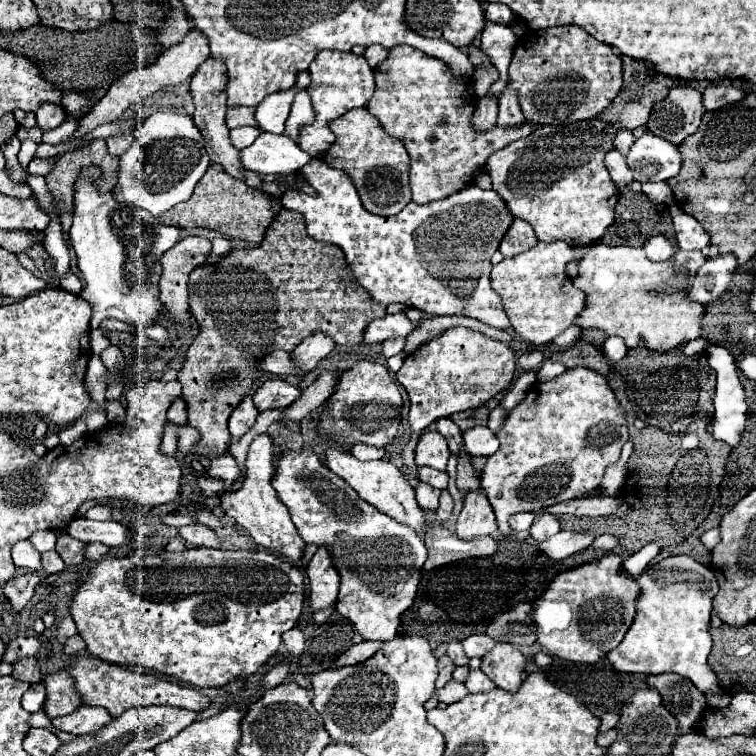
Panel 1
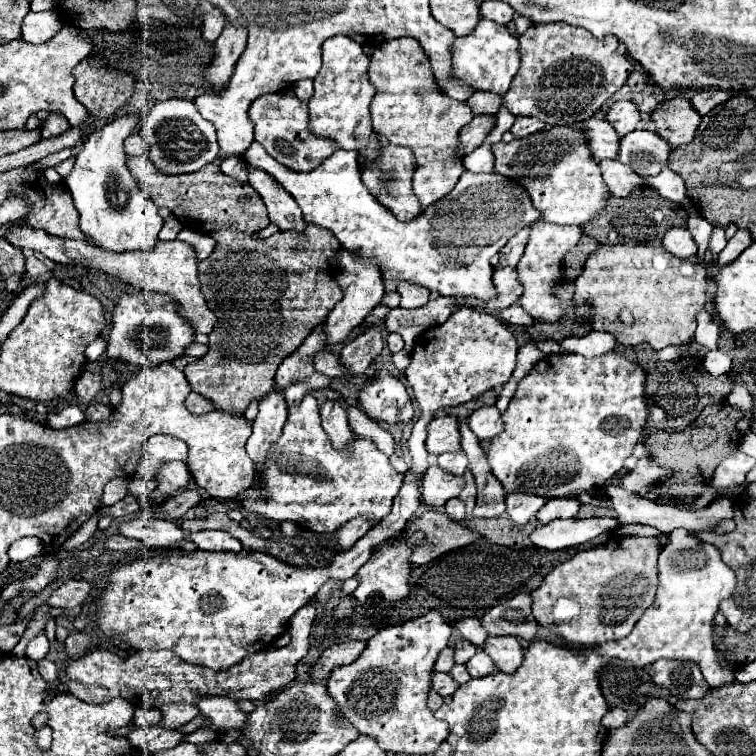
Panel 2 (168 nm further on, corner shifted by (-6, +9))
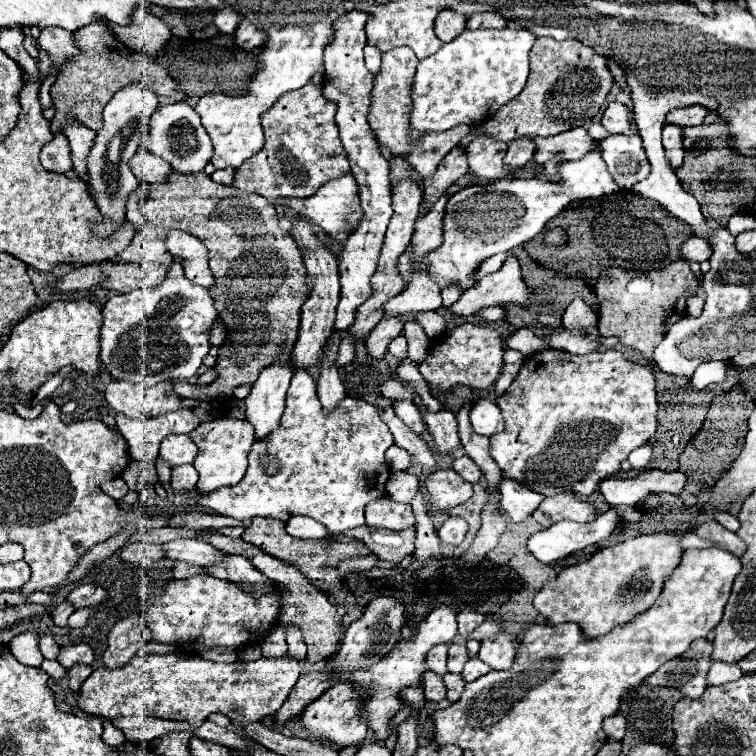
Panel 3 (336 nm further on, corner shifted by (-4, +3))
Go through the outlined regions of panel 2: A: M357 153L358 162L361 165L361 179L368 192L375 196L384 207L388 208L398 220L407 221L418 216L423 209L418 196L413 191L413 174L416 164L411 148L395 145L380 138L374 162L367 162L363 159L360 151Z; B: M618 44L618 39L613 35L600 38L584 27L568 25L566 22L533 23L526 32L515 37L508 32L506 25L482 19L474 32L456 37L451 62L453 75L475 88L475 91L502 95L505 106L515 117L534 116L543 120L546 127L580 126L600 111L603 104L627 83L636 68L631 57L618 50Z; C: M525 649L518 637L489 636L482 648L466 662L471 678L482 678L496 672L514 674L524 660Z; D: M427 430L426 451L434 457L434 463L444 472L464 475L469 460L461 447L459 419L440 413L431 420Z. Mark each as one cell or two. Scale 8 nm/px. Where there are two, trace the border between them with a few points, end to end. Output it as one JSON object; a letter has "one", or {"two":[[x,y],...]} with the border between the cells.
{"A":"one","B":{"two":[[518,37],[517,54],[519,63],[509,83],[509,88],[502,95]]},"C":{"two":[[481,648],[491,659],[498,671]]},"D":{"two":[[461,451],[440,453],[434,457]]}}

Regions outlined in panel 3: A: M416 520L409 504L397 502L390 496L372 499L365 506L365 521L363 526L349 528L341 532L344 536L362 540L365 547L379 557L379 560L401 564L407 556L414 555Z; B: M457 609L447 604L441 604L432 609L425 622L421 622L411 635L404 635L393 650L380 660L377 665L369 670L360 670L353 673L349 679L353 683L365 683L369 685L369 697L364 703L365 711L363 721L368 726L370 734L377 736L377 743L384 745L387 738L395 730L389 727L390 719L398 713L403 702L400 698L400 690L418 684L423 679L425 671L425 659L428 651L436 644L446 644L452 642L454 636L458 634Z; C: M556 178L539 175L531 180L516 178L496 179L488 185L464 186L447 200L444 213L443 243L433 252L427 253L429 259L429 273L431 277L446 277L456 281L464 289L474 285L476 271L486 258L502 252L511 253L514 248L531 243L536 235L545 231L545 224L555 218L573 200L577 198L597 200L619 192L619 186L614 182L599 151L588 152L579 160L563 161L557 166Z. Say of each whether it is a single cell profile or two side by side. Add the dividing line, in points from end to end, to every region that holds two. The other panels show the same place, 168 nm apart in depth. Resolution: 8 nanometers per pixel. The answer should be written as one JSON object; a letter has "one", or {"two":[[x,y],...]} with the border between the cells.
{"A":{"two":[[364,524],[386,527],[393,530],[408,526],[414,527]]},"B":"one","C":"one"}

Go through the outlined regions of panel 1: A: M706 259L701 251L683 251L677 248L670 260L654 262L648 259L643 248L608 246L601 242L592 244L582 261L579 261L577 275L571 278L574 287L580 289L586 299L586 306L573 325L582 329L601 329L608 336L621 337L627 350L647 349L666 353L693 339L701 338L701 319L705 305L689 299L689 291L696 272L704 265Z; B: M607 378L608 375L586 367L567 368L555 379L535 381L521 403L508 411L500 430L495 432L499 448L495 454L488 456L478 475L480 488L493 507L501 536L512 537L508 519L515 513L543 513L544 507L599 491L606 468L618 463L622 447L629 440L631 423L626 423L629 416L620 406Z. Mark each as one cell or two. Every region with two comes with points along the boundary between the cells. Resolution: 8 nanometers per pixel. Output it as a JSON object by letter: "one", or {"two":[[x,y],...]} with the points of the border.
{"A":"one","B":"one"}

